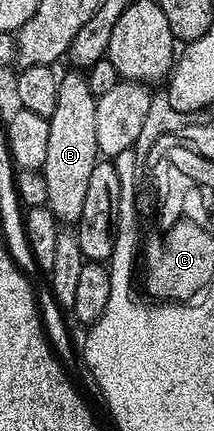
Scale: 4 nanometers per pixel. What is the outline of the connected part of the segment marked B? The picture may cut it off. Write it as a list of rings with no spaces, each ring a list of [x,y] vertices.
[[[71,71],[60,76],[54,114],[48,117],[50,139],[46,141],[46,162],[42,169],[46,178],[47,206],[64,226],[72,226],[79,221],[82,202],[86,202],[86,189],[90,186],[90,174],[94,174],[100,151],[94,134],[97,96],[90,94],[87,79],[79,71]]]

